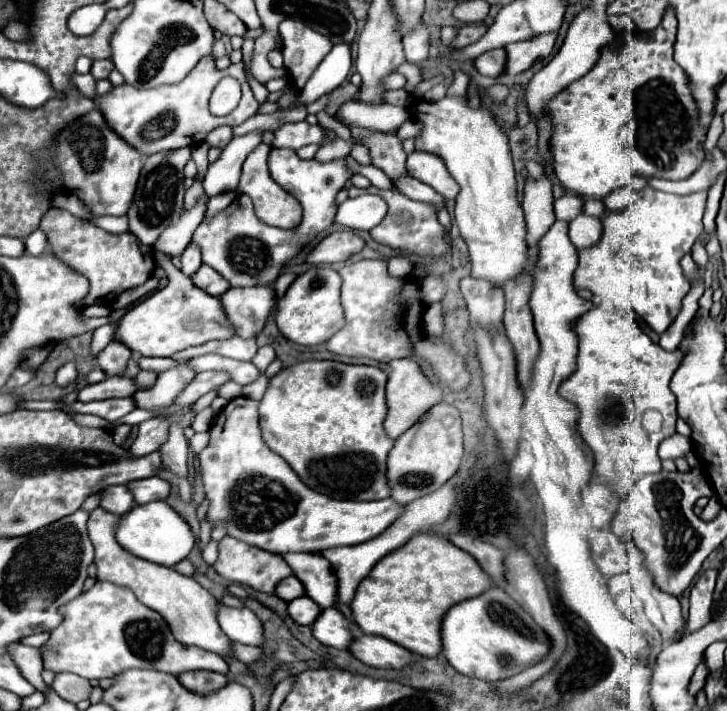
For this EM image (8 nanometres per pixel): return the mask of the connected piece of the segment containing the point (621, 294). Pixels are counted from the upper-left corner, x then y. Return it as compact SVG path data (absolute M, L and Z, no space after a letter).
M646 186L634 198L622 212L606 210L600 242L578 252L574 288L586 288L592 294L600 294L602 288L606 298L624 302L624 306L630 304L656 334L664 334L676 320L682 298L690 290L690 282L680 268L680 258L692 250L696 238L702 234L706 192L676 196Z

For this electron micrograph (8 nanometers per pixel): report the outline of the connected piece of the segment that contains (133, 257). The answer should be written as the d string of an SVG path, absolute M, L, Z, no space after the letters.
M50 208L44 214L44 218L40 222L40 228L48 236L50 250L60 260L64 260L68 266L72 266L76 272L84 274L90 280L90 292L84 298L82 306L90 306L90 304L96 304L96 302L112 304L114 298L108 298L108 300L102 300L102 298L106 298L108 294L118 296L120 292L124 292L128 288L144 284L156 268L152 248L142 246L142 242L138 238L134 238L130 232L124 232L124 234L104 232L102 228L94 226L92 222L78 220L68 210Z

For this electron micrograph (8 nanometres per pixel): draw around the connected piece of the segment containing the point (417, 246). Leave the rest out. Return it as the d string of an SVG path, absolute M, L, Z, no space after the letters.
M374 186L370 188L350 188L350 198L352 196L360 196L360 194L378 194L386 200L388 204L388 214L384 216L382 224L378 224L376 228L370 230L372 238L380 244L404 250L404 252L416 252L416 254L424 254L424 256L442 256L444 252L450 250L451 239L442 230L444 228L439 222L437 211L426 202L414 202L410 198L406 198L404 194L400 194L398 190L378 190Z

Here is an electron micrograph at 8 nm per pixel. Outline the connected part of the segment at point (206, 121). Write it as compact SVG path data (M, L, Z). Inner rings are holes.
M208 54L208 58L202 58L196 68L178 84L172 86L158 86L150 90L138 90L128 84L122 84L114 88L106 96L98 96L98 106L112 130L120 138L124 138L130 146L134 146L140 154L156 154L162 150L174 150L174 148L184 148L184 146L196 146L200 144L208 132L212 132L218 126L238 126L246 118L258 112L260 104L256 102L250 84L246 80L244 72L244 62L232 64L226 70L218 70L214 64L214 56ZM232 76L242 84L242 100L234 112L228 116L214 116L208 110L208 98L212 94L212 88L220 82L220 78Z

